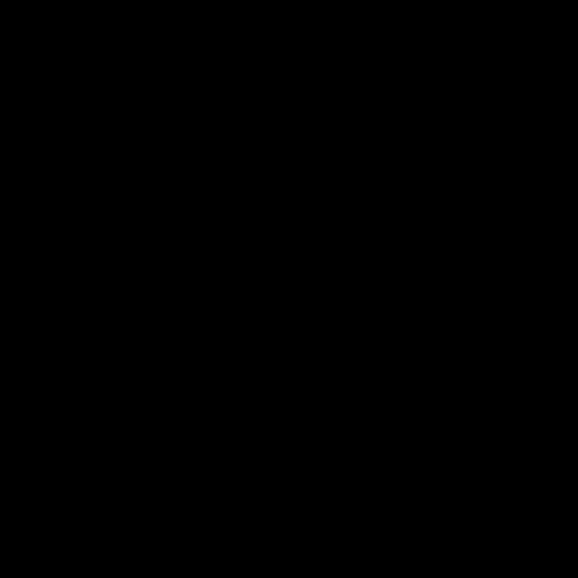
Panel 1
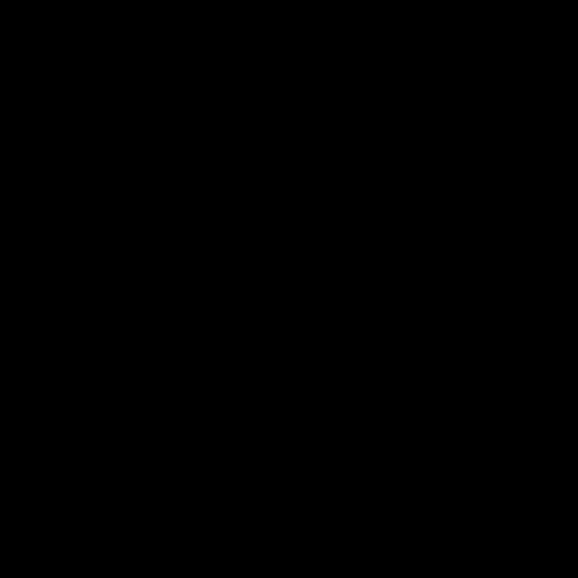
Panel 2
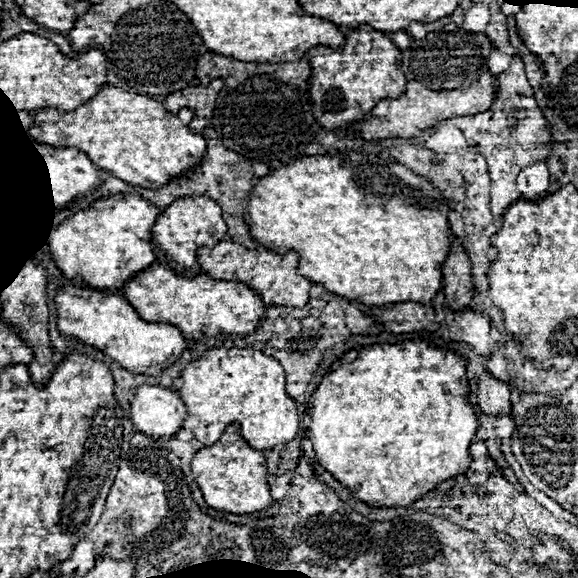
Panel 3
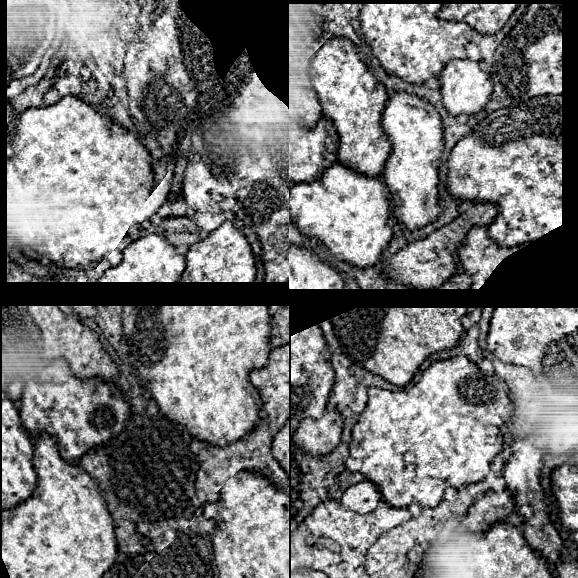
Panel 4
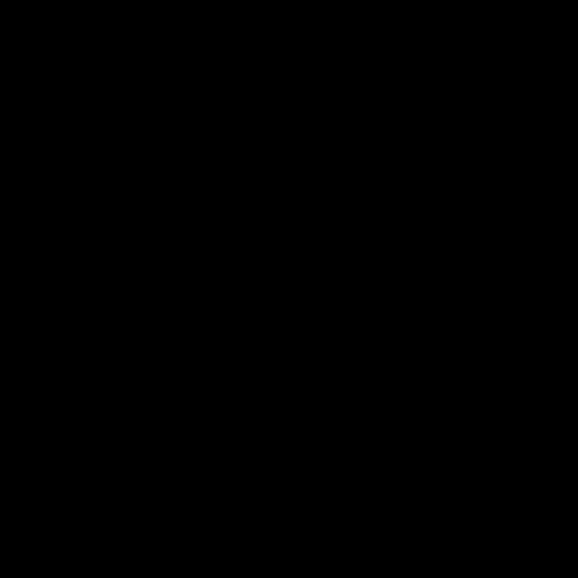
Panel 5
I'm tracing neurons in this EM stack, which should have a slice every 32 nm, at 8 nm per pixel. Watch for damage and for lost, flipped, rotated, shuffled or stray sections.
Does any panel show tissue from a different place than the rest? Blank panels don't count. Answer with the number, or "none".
none

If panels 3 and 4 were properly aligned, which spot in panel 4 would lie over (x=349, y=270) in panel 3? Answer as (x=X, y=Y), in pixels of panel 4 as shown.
(x=241, y=322)

